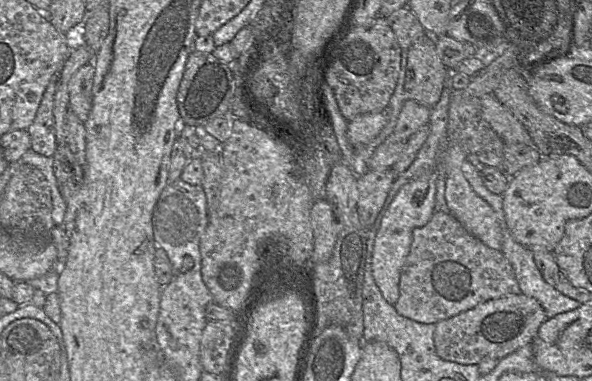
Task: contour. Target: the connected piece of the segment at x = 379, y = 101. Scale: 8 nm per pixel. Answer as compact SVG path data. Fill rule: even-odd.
M382 16L355 26L333 51L324 71L324 81L332 88L339 109L348 122L359 115L385 111L397 84L401 51L386 17Z

